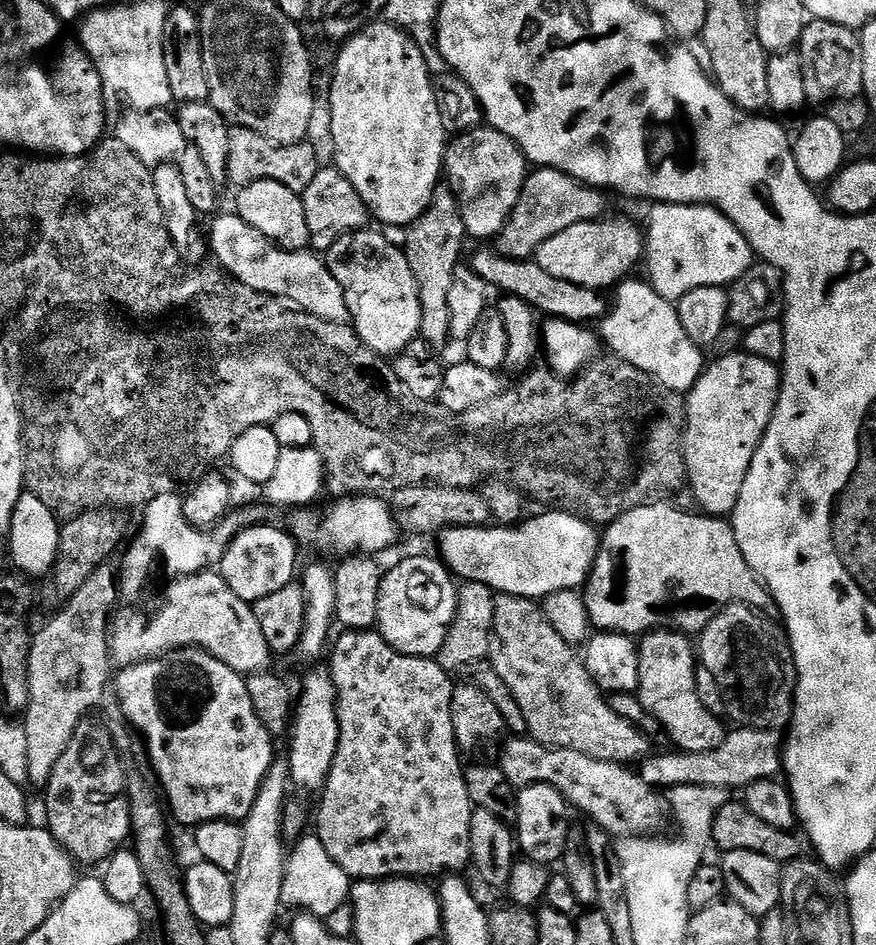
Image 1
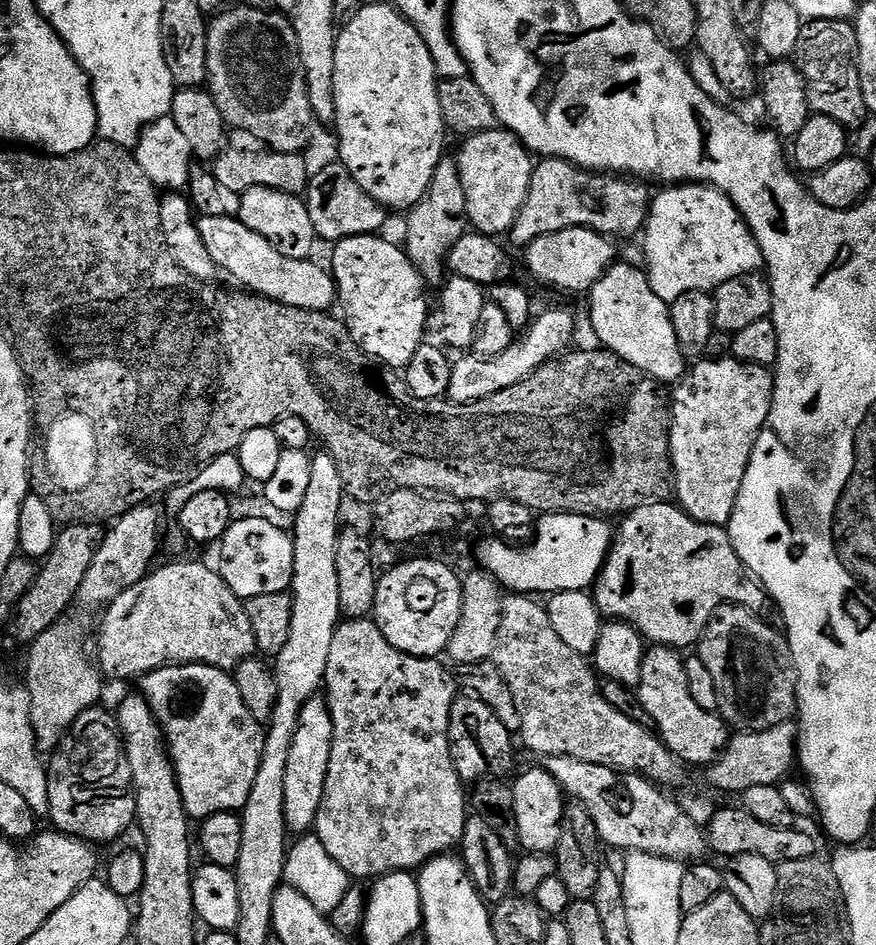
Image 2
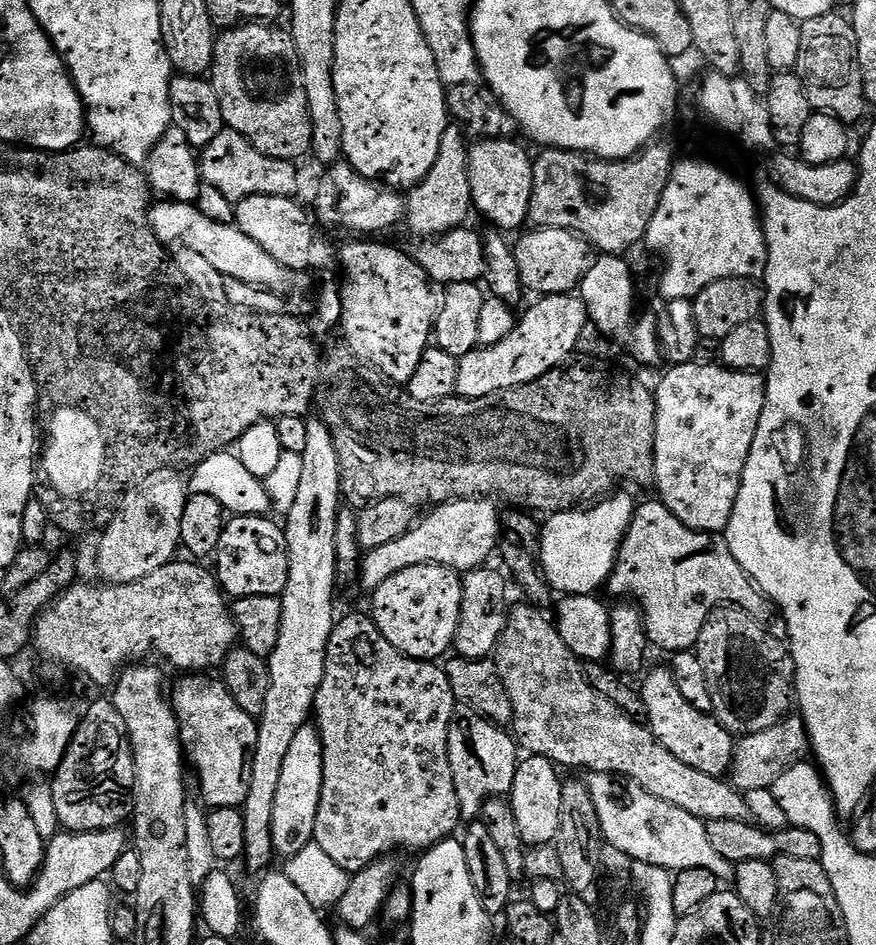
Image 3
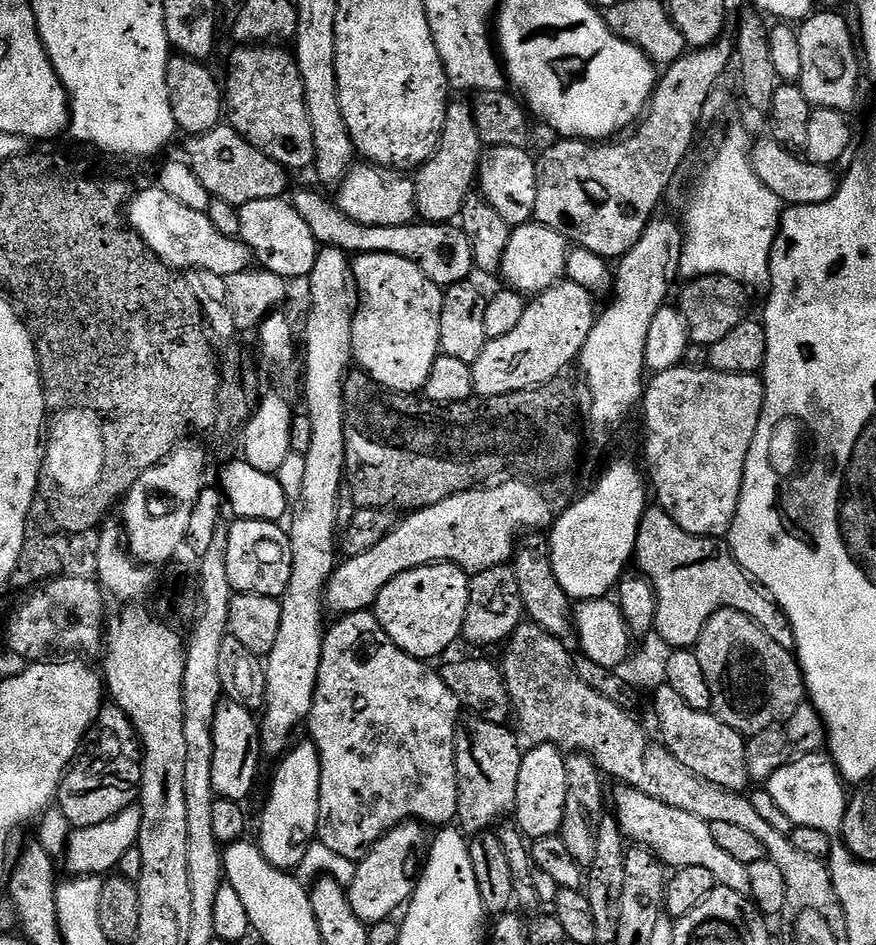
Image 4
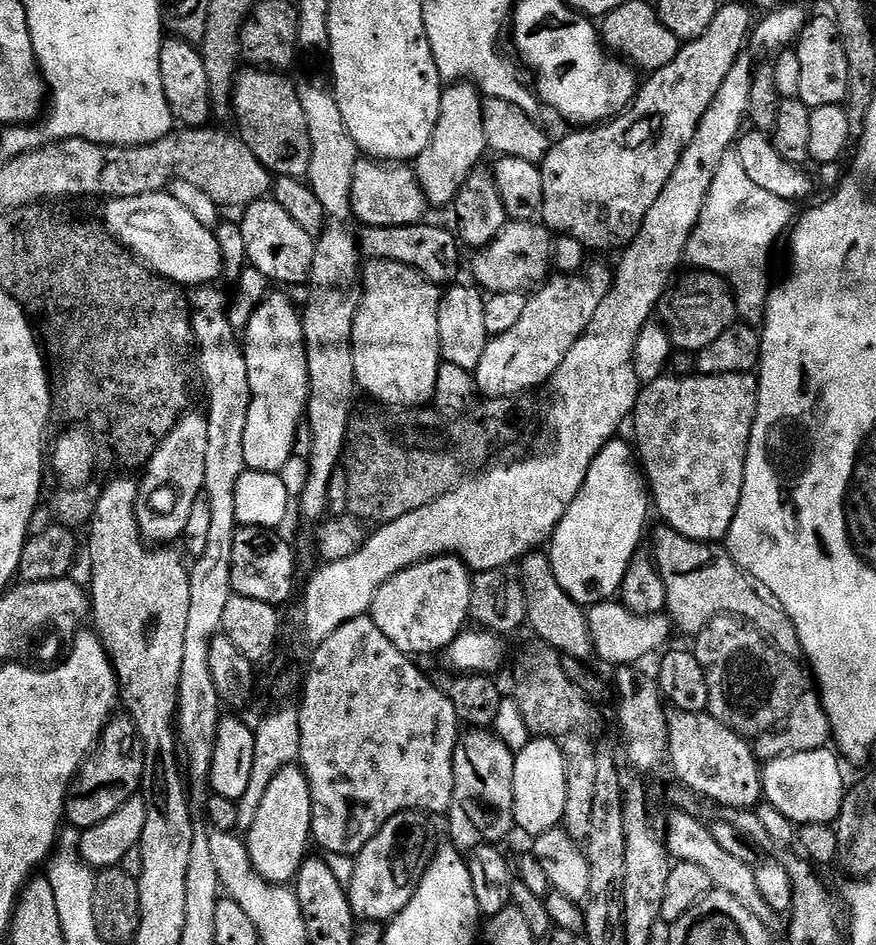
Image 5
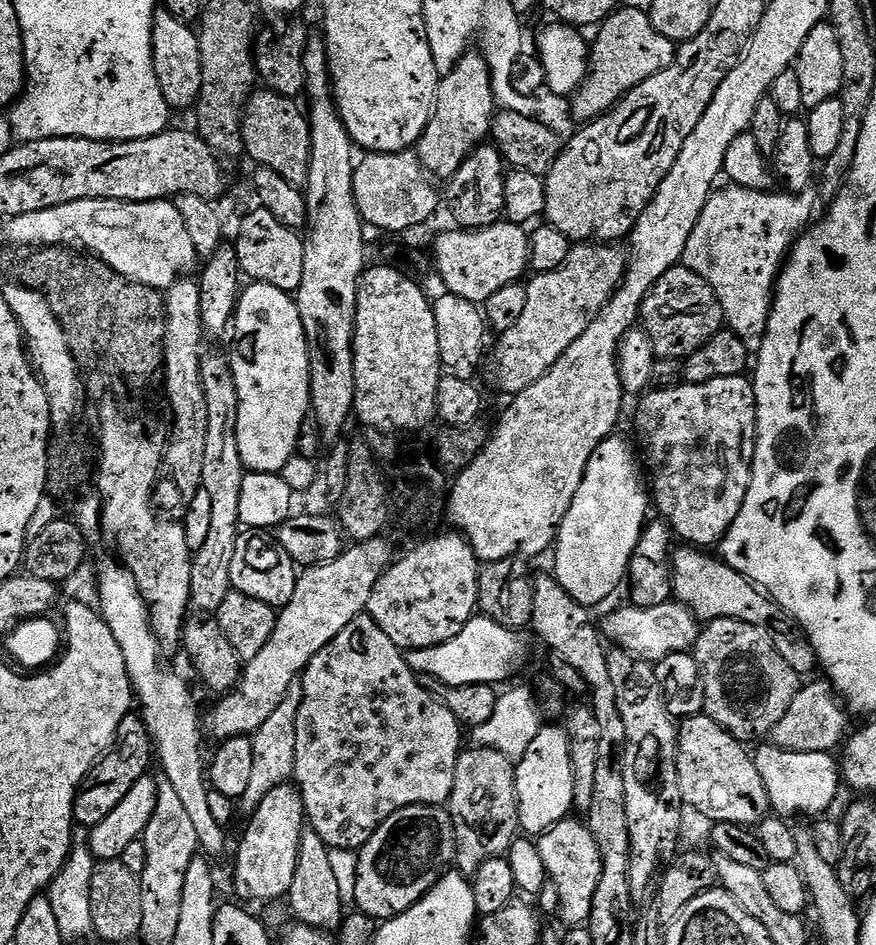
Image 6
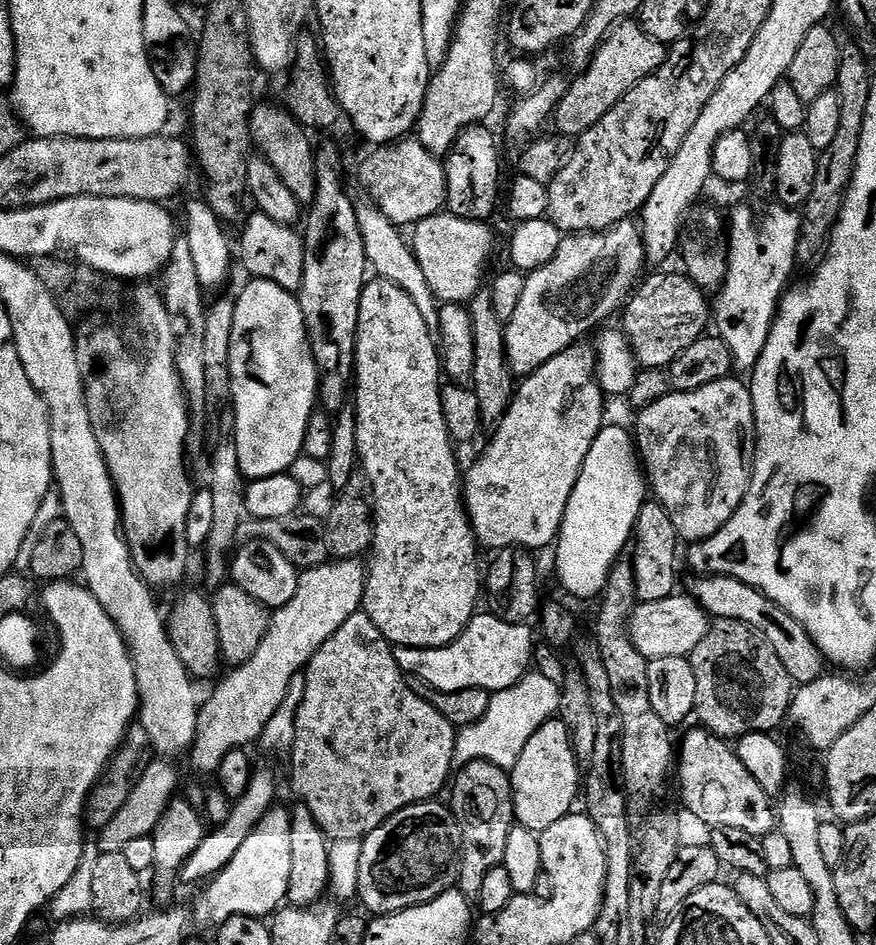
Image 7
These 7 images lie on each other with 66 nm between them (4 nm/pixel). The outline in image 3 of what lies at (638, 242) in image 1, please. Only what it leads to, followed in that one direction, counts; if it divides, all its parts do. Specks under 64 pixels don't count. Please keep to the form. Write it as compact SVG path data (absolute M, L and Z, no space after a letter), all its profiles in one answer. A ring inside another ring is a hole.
M532 228L525 231L517 244L514 255L518 264L520 281L529 293L540 292L541 297L572 294L580 287L580 279L590 263L590 245L584 237L570 230Z

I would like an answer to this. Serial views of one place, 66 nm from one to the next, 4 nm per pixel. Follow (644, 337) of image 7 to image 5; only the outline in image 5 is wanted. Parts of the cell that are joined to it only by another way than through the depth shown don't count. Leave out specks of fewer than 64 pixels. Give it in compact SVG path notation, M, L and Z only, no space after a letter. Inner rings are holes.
M688 270L684 277L668 285L658 307L658 320L668 332L673 349L684 354L701 352L714 338L737 323L736 298L725 281L711 272Z

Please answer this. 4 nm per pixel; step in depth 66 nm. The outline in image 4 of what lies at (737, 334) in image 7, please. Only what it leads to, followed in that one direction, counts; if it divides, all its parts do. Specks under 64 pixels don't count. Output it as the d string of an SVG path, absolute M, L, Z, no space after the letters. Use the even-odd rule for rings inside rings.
M734 125L697 178L682 219L678 272L684 278L725 276L745 286L767 281L772 247L780 231L782 205L778 194L766 190L758 174L754 174L750 157L755 140L746 125Z

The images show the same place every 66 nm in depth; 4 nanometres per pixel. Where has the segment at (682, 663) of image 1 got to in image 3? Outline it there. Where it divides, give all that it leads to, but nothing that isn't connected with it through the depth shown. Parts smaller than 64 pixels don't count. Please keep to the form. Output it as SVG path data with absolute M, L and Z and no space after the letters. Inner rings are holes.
M671 667L656 668L644 684L639 685L642 702L646 706L646 724L652 733L674 754L674 758L686 762L686 766L694 766L694 770L702 770L702 774L710 774L721 778L729 775L732 767L732 755L736 749L733 733L720 725L715 715L694 710L686 698L682 698L682 690L678 690L678 682L674 682Z

